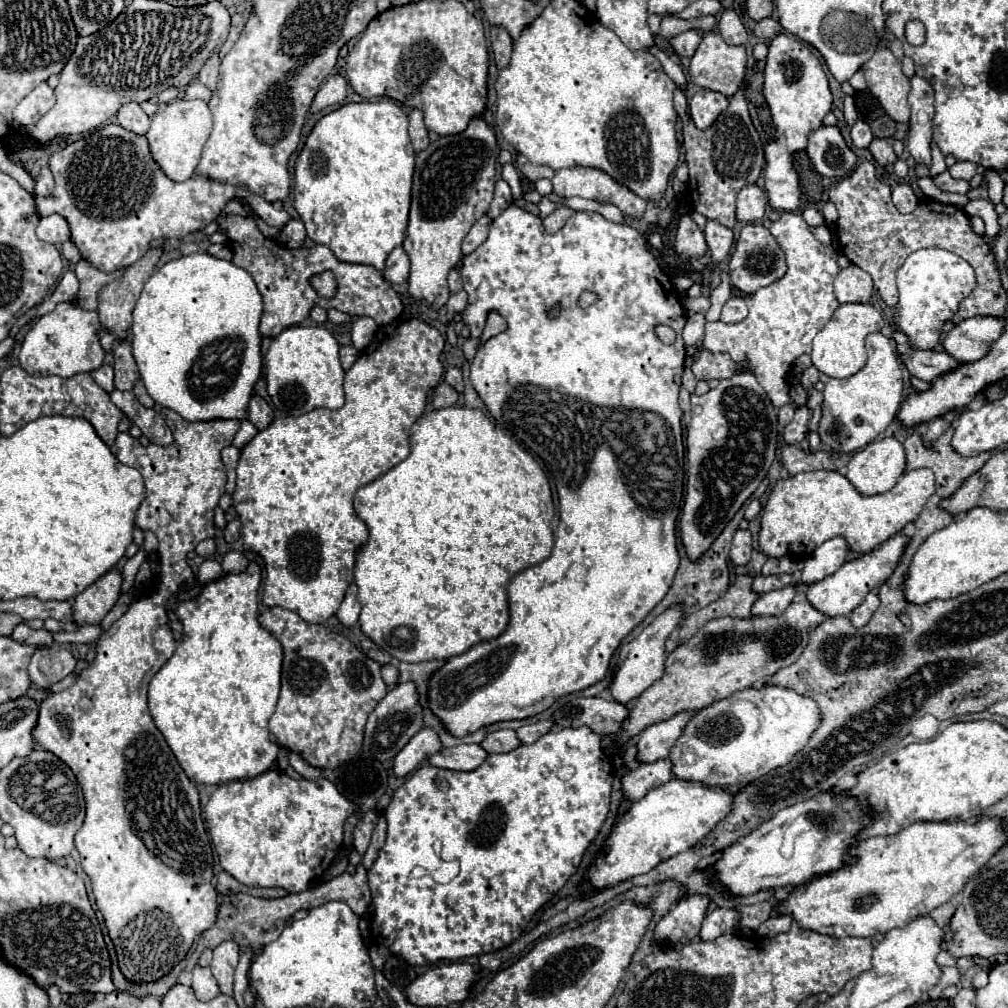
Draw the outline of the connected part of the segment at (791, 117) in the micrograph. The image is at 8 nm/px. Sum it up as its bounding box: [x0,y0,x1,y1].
[763,33,833,211]

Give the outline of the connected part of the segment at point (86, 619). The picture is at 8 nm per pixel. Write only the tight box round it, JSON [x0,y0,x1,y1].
[73,569,121,625]

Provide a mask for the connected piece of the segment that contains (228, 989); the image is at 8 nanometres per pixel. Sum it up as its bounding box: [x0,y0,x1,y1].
[211,941,239,995]

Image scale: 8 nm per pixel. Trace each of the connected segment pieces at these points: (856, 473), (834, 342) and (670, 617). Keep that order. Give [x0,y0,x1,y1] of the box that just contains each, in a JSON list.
[[847,437,905,495],[811,303,883,379],[609,605,683,703]]

